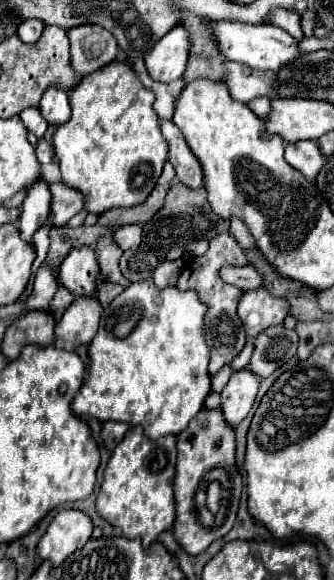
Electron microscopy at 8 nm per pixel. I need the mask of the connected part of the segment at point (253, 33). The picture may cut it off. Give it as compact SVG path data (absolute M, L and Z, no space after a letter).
M212 22L212 34L224 52L228 60L242 62L250 68L256 70L274 70L278 72L280 68L292 64L294 60L300 58L298 42L278 26L250 26L250 24L240 24L240 22Z

